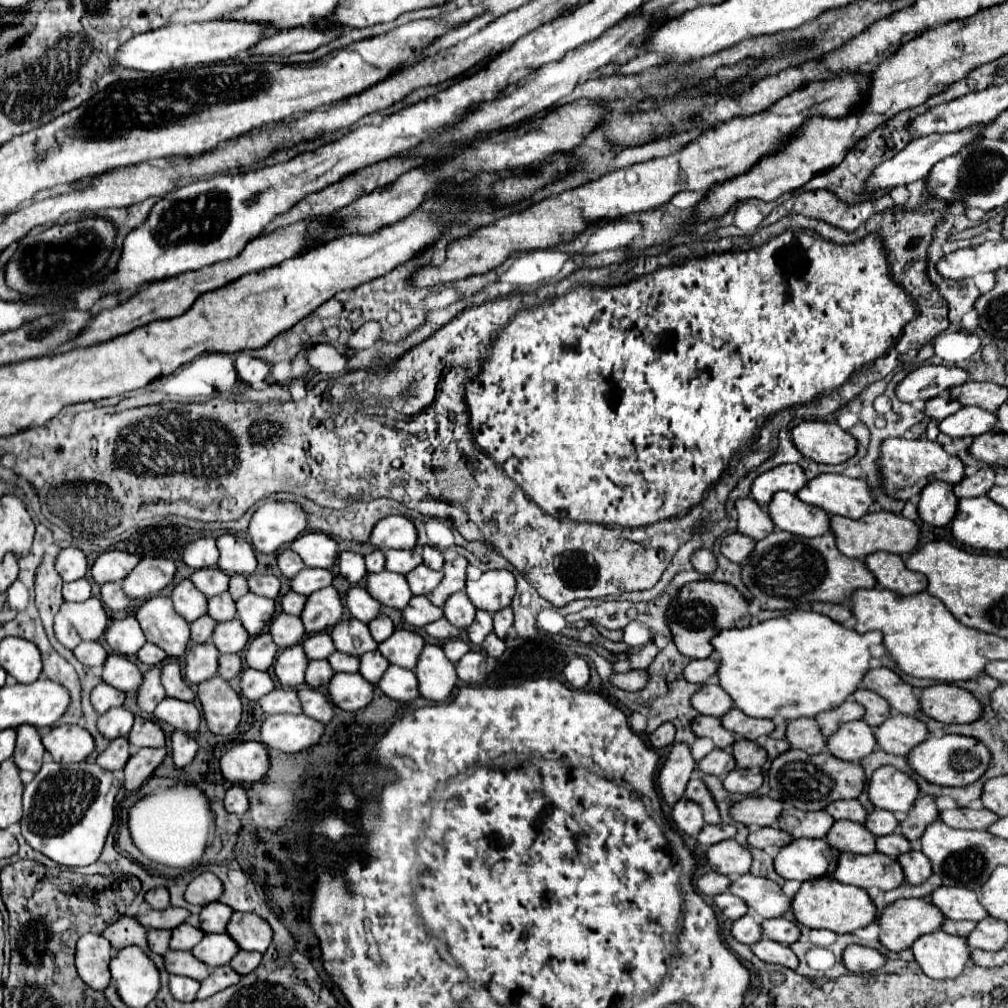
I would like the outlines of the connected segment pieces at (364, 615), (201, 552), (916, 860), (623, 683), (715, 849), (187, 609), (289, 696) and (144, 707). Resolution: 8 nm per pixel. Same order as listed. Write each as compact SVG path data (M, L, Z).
M359 586L349 588L349 592L345 594L345 604L351 616L361 622L371 622L379 614L379 608L381 608L377 606L377 602L373 602L373 598L369 598L367 590Z
M199 538L197 542L187 544L183 550L183 562L191 568L211 568L217 564L215 538Z
M911 850L911 852L901 854L897 858L897 862L903 868L903 876L905 876L907 884L913 884L913 886L921 884L921 882L925 882L933 874L933 870L929 866L929 860L919 850Z
M629 670L629 672L623 672L623 674L611 674L609 682L615 688L633 692L633 690L639 690L641 686L645 686L645 678L647 678L645 670Z
M723 840L719 844L709 846L707 862L711 870L725 876L741 876L751 868L751 854L747 848L739 846L735 840Z
M181 580L173 592L171 592L173 608L179 616L183 616L187 622L193 622L205 614L205 602L207 598L199 592L193 590L193 584L187 580Z
M275 688L267 696L257 700L265 714L301 714L301 704L297 702L295 690Z
M155 666L155 668L149 668L145 674L143 674L143 682L137 690L137 706L141 708L143 714L151 714L155 710L155 706L165 698L165 690L161 686L161 668Z

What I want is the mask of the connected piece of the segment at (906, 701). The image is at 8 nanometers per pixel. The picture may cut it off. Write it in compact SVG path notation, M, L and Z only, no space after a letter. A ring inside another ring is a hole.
M873 668L863 676L863 686L881 698L887 700L889 708L897 714L913 716L919 712L917 696L913 694L913 688L905 684L899 674L895 674L889 668Z

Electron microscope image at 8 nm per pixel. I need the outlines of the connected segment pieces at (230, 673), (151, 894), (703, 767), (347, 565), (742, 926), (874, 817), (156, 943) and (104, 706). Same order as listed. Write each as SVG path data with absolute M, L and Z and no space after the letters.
M223 654L219 656L219 676L225 680L235 678L241 672L241 656L239 654Z
M153 888L145 894L145 902L153 908L153 910L165 910L169 906L169 892L167 888Z
M713 750L709 752L701 762L699 762L699 770L703 774L713 774L713 776L725 776L729 774L731 770L735 768L735 762L733 762L733 756L729 752L723 752L723 750Z
M339 552L337 558L337 566L341 576L345 576L351 584L357 584L361 578L365 578L367 570L365 570L365 560L361 554L357 552Z
M745 914L743 918L735 920L733 926L731 926L731 936L737 940L737 942L743 942L743 944L755 944L763 934L761 934L761 924L759 920L753 916L753 914Z
M873 810L863 824L873 836L887 836L897 830L897 822L897 816L889 814L887 810Z
M149 930L147 932L147 944L149 944L149 950L155 952L155 954L165 954L167 948L169 948L169 930Z
M103 682L97 684L91 692L91 706L97 714L103 714L107 712L109 708L115 708L115 706L121 706L125 700L125 692L121 690L113 690L113 686L105 686Z

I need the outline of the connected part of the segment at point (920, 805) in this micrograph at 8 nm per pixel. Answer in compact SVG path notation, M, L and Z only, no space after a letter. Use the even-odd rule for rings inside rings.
M919 796L913 804L913 808L909 810L909 814L905 816L903 822L899 822L901 834L909 840L915 842L921 838L921 834L925 832L925 828L935 822L939 818L935 800L931 796Z

